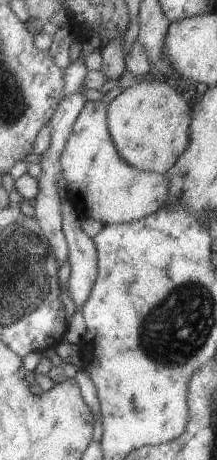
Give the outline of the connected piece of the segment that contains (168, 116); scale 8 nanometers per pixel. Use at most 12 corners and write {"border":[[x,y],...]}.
{"border":[[156,77],[107,103],[119,158],[163,174],[189,144],[181,88]]}

